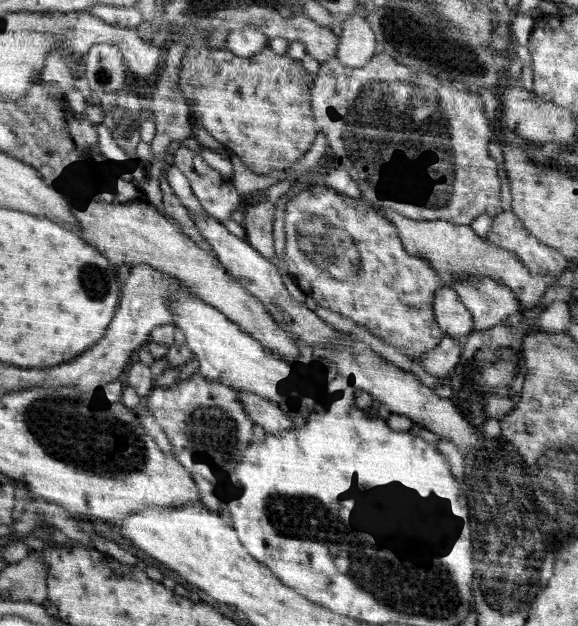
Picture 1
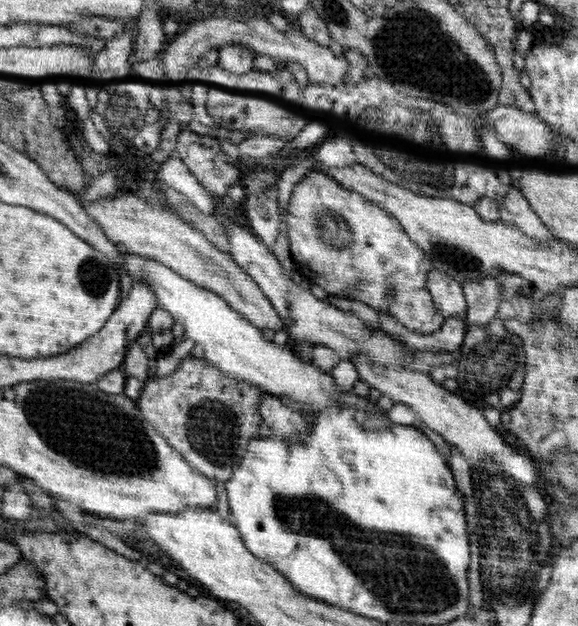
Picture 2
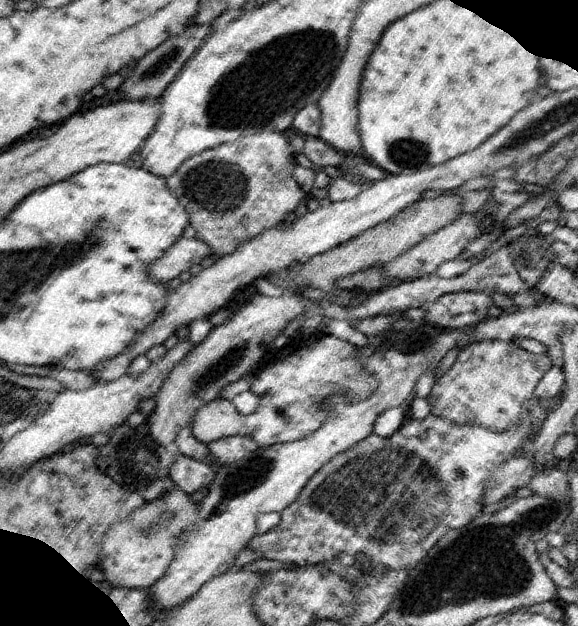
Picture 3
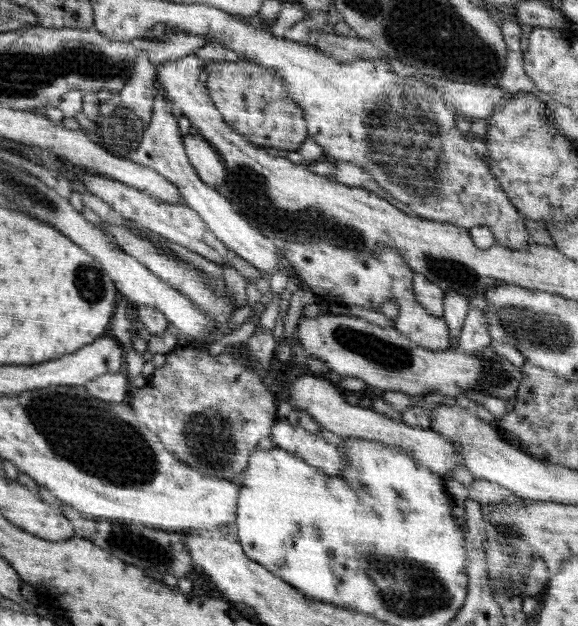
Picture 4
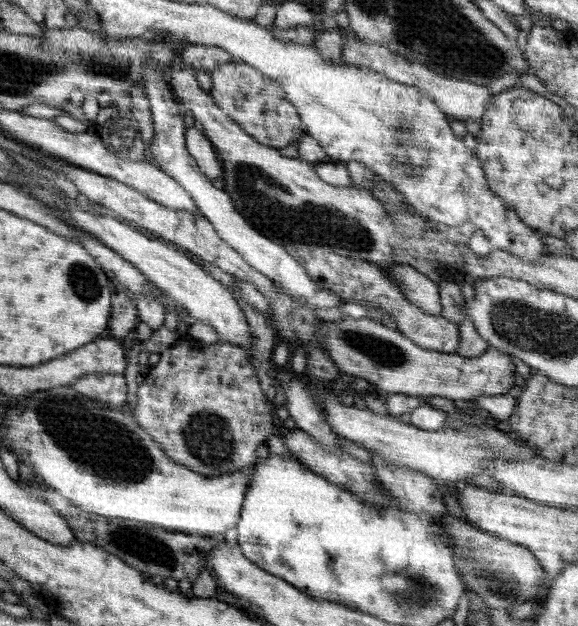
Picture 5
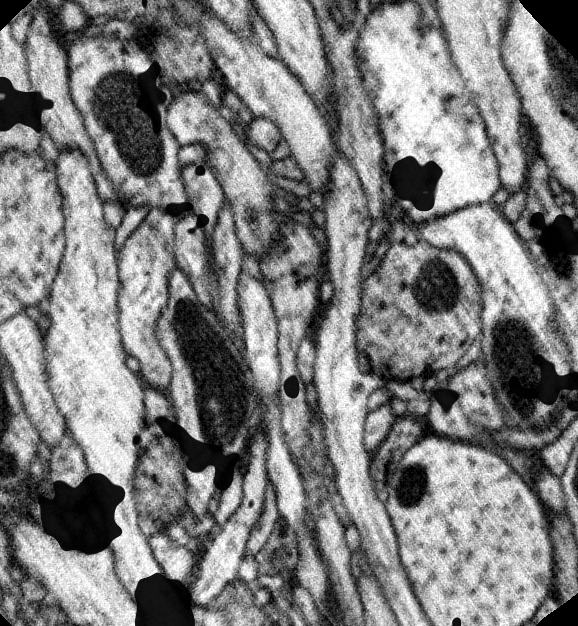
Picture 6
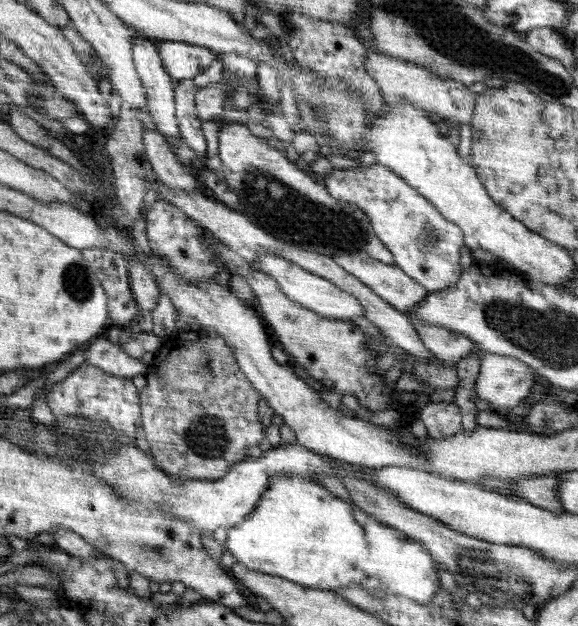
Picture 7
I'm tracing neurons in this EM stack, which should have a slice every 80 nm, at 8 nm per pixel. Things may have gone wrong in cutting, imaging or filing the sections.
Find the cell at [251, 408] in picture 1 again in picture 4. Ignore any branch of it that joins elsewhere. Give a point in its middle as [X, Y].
[317, 451]

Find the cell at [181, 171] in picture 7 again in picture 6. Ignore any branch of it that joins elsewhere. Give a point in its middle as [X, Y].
[259, 534]

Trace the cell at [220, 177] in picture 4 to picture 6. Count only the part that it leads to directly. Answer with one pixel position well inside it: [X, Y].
[230, 498]

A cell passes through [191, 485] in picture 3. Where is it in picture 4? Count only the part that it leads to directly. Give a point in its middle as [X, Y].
[475, 336]

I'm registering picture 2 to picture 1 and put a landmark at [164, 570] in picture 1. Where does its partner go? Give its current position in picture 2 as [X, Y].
[164, 567]

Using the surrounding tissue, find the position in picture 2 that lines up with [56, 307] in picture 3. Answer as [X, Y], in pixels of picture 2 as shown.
[396, 515]

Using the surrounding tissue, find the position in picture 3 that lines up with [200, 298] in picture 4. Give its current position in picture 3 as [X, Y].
[345, 242]

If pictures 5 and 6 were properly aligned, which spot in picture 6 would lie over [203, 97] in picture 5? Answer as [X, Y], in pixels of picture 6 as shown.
[192, 524]

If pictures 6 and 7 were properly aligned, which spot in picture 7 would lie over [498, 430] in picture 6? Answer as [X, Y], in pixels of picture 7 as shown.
[60, 384]

